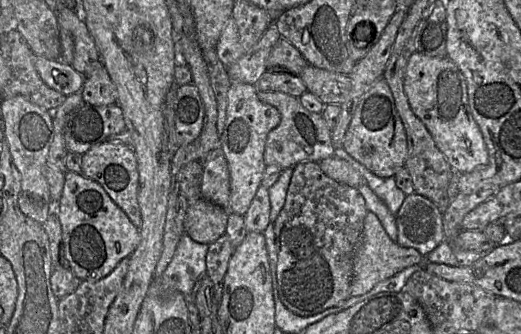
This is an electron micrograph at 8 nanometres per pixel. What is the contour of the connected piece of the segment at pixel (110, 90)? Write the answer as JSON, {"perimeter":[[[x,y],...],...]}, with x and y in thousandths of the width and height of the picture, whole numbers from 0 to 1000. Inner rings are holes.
{"perimeter":[[[196,192],[175,225],[159,225],[155,287],[161,305],[194,317],[225,308],[225,266]]]}

